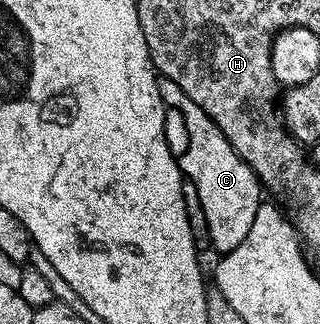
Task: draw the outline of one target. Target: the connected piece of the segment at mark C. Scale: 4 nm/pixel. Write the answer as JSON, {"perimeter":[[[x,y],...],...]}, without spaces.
{"perimeter":[[[159,79],[159,96],[163,102],[163,128],[169,149],[175,162],[183,172],[186,182],[197,189],[197,197],[201,197],[201,209],[207,222],[207,238],[210,246],[216,247],[219,253],[237,249],[245,237],[249,237],[249,229],[253,225],[253,217],[257,217],[257,209],[261,202],[261,184],[253,169],[229,145],[225,133],[221,133],[213,120],[177,85],[177,81]]]}

